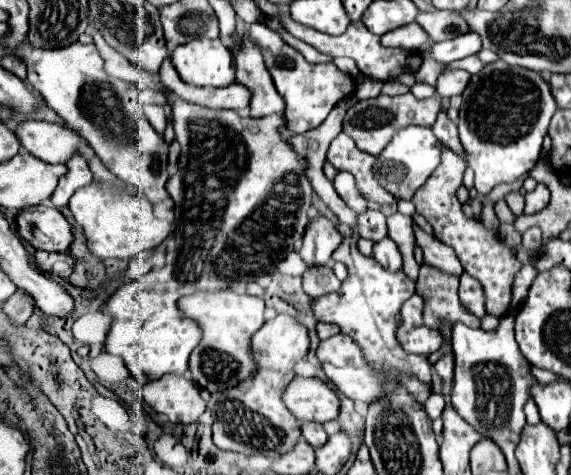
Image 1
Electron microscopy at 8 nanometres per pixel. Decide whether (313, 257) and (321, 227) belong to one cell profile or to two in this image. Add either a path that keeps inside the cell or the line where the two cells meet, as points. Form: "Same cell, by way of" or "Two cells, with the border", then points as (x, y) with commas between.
Same cell, by way of (312, 257), (309, 240)

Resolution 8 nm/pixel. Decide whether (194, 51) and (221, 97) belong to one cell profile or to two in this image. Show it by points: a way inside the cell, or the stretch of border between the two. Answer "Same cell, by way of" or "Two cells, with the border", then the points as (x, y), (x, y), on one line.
Two cells, with the border (169, 57), (175, 71), (178, 72), (180, 78), (186, 84), (199, 87), (226, 87), (235, 81)

